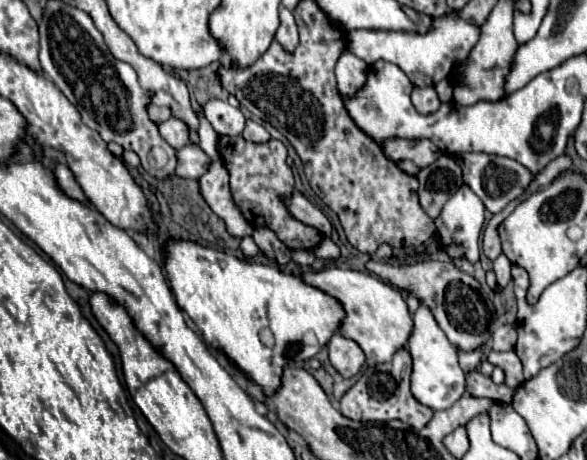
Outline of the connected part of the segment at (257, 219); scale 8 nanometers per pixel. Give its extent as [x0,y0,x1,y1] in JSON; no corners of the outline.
[218,135,322,251]

